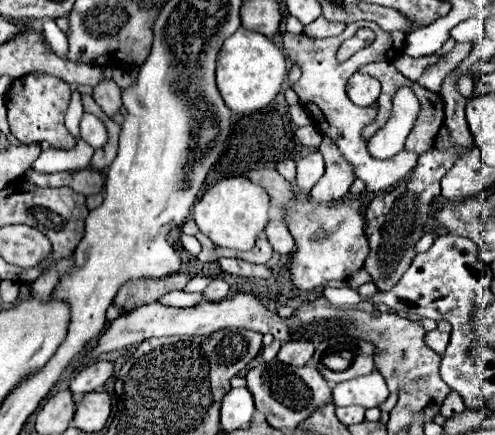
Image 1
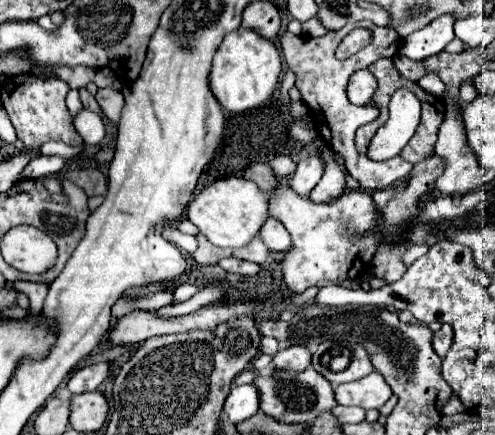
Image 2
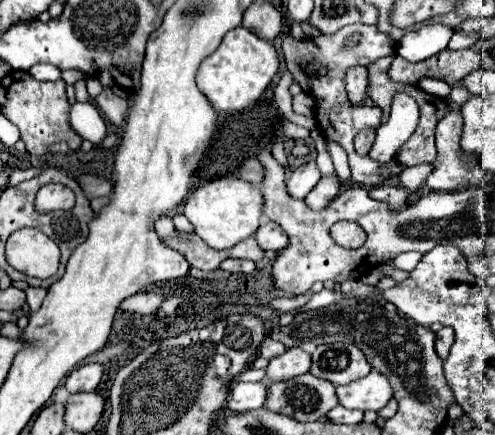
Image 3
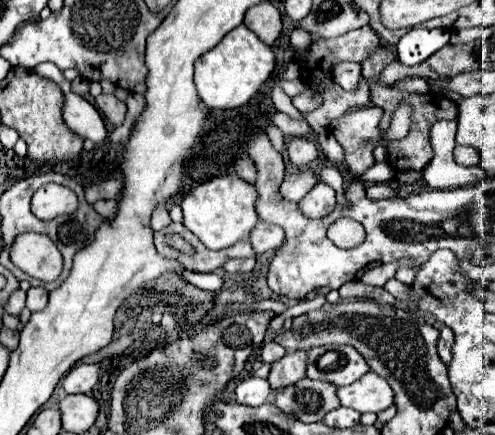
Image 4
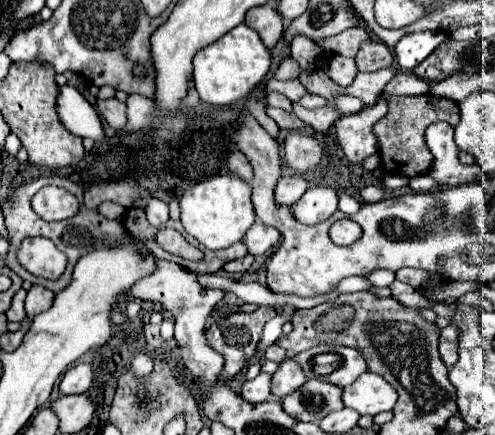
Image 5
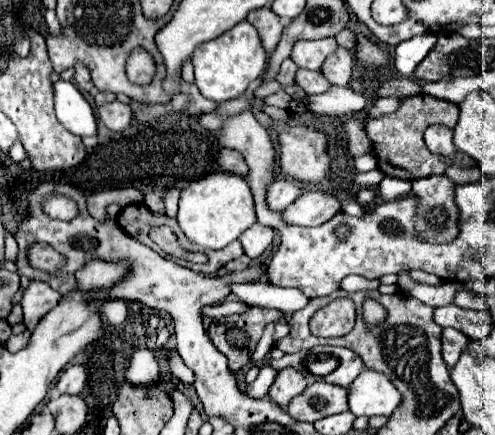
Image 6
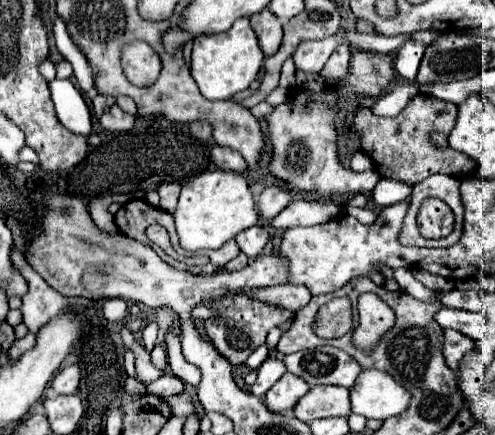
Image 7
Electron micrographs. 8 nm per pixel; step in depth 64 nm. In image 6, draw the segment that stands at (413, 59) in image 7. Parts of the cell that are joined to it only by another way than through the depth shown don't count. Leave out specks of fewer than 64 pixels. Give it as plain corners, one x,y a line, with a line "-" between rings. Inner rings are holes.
420,34
396,46
394,64
402,76
412,76
414,68
427,56
437,42
436,34

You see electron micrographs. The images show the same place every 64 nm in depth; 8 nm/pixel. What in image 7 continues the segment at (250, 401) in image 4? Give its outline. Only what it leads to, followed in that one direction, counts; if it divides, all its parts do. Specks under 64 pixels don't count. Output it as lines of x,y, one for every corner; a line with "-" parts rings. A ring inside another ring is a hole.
266,358
264,364
258,368
258,380
254,386
250,386
250,392
258,398
264,398
264,394
280,380
280,376
286,372
286,366
276,358

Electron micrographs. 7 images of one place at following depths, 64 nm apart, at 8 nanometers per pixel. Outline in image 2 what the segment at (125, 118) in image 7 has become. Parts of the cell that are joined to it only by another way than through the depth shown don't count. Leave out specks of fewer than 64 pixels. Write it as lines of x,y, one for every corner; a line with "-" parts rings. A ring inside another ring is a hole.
102,88
102,90
96,92
96,102
100,104
100,108
108,116
108,120
118,124
120,112
122,112
122,106
124,106
122,92
116,90
116,88

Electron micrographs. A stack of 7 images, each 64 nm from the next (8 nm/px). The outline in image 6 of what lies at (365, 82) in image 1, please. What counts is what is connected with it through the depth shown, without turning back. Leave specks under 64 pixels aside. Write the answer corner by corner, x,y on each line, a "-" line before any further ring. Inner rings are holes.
338,48
328,60
322,64
322,74
334,86
348,86
352,78
352,54

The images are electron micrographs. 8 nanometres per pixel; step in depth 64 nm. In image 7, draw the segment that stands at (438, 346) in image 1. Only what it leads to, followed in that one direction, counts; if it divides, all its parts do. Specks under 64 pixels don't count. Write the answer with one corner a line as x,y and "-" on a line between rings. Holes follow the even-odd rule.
444,330
444,358
448,368
458,370
458,364
466,352
474,348
474,340
456,332
456,330

